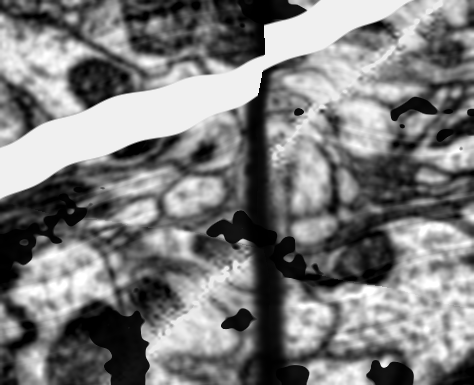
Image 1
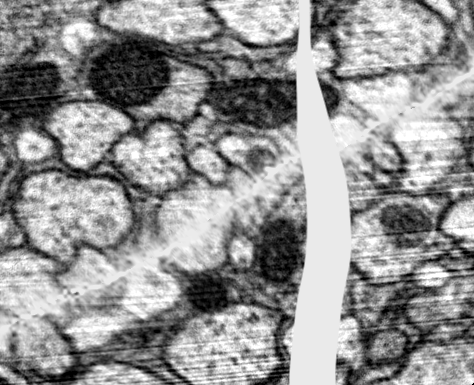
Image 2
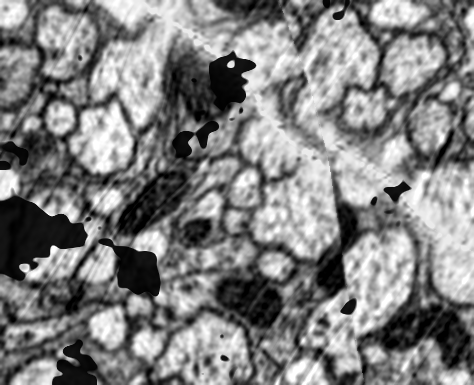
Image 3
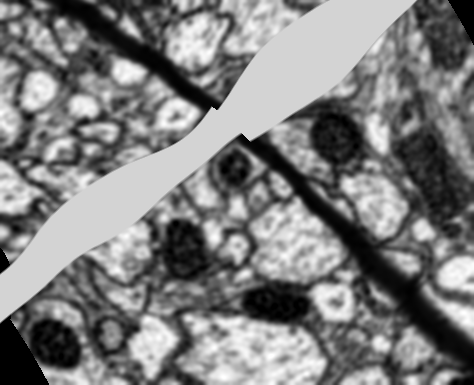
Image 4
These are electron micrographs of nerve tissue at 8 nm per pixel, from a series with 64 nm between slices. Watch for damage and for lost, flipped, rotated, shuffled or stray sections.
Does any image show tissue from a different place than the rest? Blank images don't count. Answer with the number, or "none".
1

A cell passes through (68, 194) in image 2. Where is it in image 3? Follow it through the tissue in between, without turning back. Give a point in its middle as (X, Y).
(339, 56)

